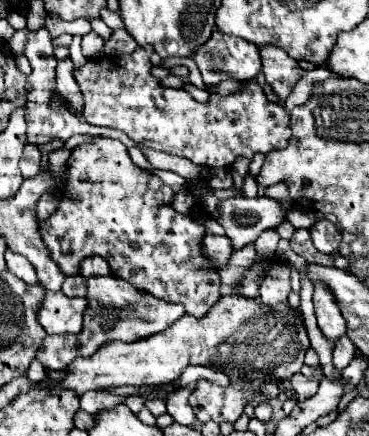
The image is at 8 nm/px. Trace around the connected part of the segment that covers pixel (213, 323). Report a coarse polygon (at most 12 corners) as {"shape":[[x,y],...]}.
{"shape":[[223,296],[131,344],[71,362],[49,392],[167,384],[191,364],[285,382],[299,310]]}

